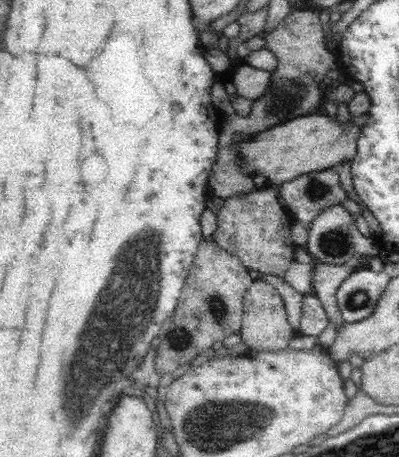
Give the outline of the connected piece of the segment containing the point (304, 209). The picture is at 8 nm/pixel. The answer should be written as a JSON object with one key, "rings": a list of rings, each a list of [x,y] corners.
{"rings":[[[336,169],[311,171],[279,187],[280,201],[293,219],[310,231],[314,219],[325,208],[348,199],[340,188]]]}

